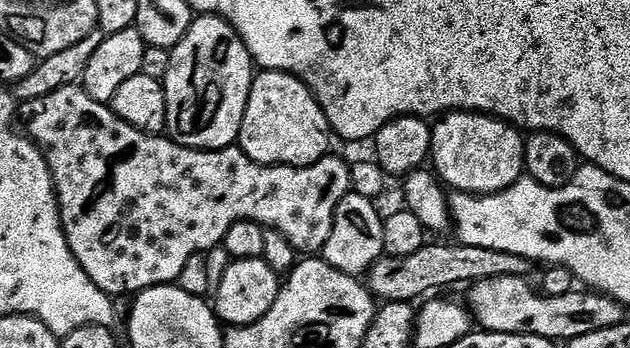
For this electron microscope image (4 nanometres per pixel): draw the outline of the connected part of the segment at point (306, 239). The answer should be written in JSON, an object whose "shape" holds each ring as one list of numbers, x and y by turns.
{"shape":[[72,82,44,97,23,101,19,105,18,112,22,117,22,124,24,120,25,126,28,127,27,135,35,140,48,163,48,169,56,187,56,204,60,208,62,230,66,234,66,242,70,246,74,258,78,258,78,262,84,267,86,274,90,274,90,282,94,282,94,286,98,286,98,290,102,290,107,296,113,298,124,296,127,292,129,294,144,292,154,286,176,284,179,281,179,276,187,270,192,256,198,255,199,252,200,255,206,254,212,248,221,247,230,226,234,226,234,222,243,220,262,224,265,229,274,232,281,232,297,253,319,253,326,246,326,238,330,238,330,230,334,230,334,214,338,210,338,202,342,202,342,198,346,198,352,191,352,170,349,161,339,160,335,154,326,155,305,168,281,168,271,164,255,164,238,146,207,150,187,148,176,144,167,135,151,136,142,130,134,130,134,126,122,122,122,118,115,116,109,105,94,102,94,98,90,98,90,94,86,94,86,90,82,86,77,86]]}

